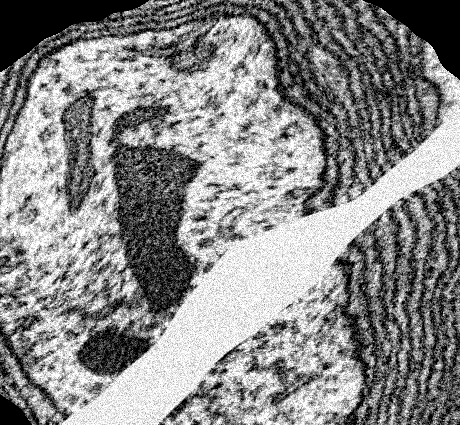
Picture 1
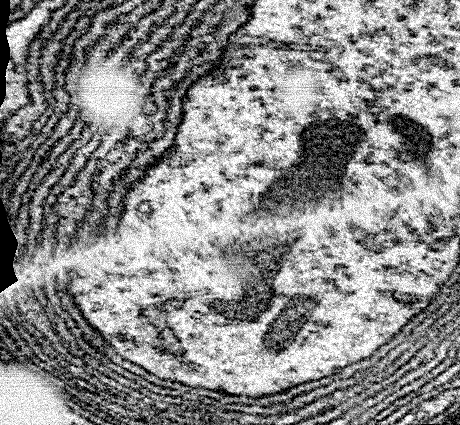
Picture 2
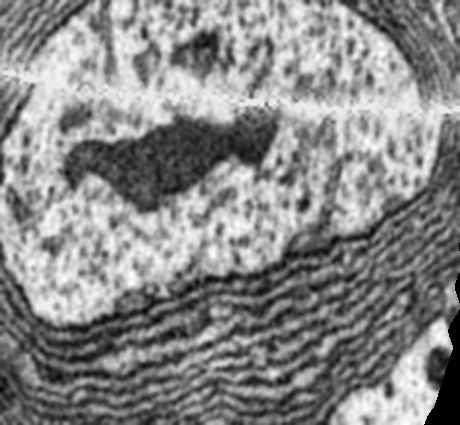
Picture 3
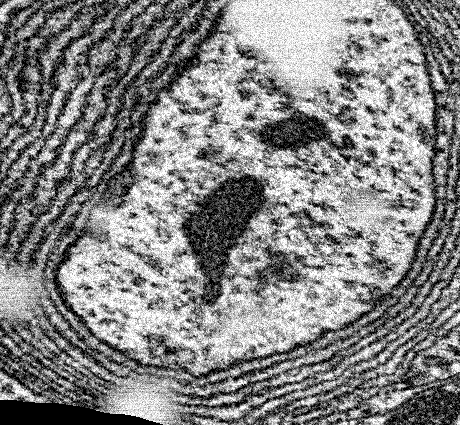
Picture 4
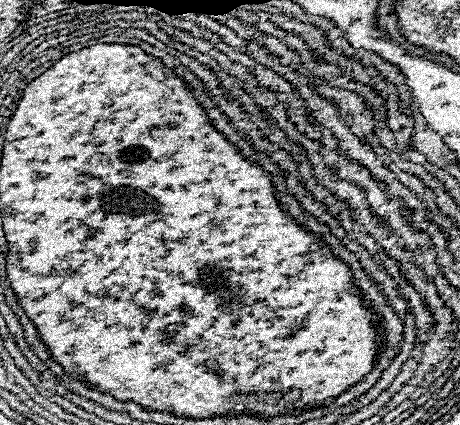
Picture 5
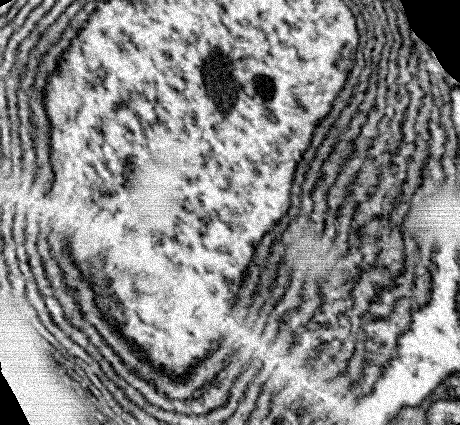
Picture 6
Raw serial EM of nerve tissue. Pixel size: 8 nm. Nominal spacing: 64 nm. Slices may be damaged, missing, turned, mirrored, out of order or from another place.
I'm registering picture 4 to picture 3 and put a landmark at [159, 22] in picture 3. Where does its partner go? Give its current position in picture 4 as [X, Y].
[359, 247]

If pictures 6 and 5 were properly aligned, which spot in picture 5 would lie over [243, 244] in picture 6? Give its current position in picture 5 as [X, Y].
[274, 233]

